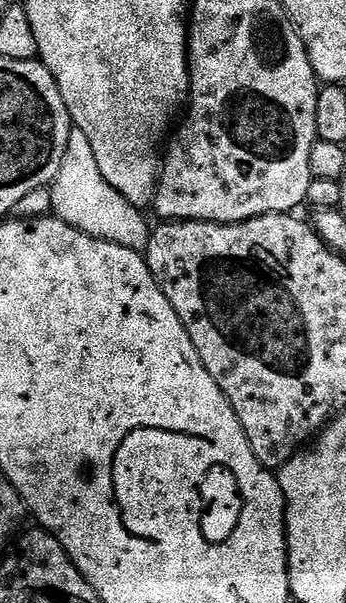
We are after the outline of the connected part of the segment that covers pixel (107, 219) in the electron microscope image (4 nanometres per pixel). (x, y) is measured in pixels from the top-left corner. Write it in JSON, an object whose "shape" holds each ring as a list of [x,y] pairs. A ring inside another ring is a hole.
{"shape":[[[75,128],[70,132],[66,156],[62,160],[62,168],[51,187],[51,192],[51,213],[73,226],[75,230],[81,230],[83,234],[89,234],[98,240],[122,244],[122,248],[147,251],[152,230],[144,219],[145,211],[130,204],[126,196],[106,184],[106,176],[102,176],[98,168],[98,159],[94,157],[94,148],[90,148],[86,132]]]}

